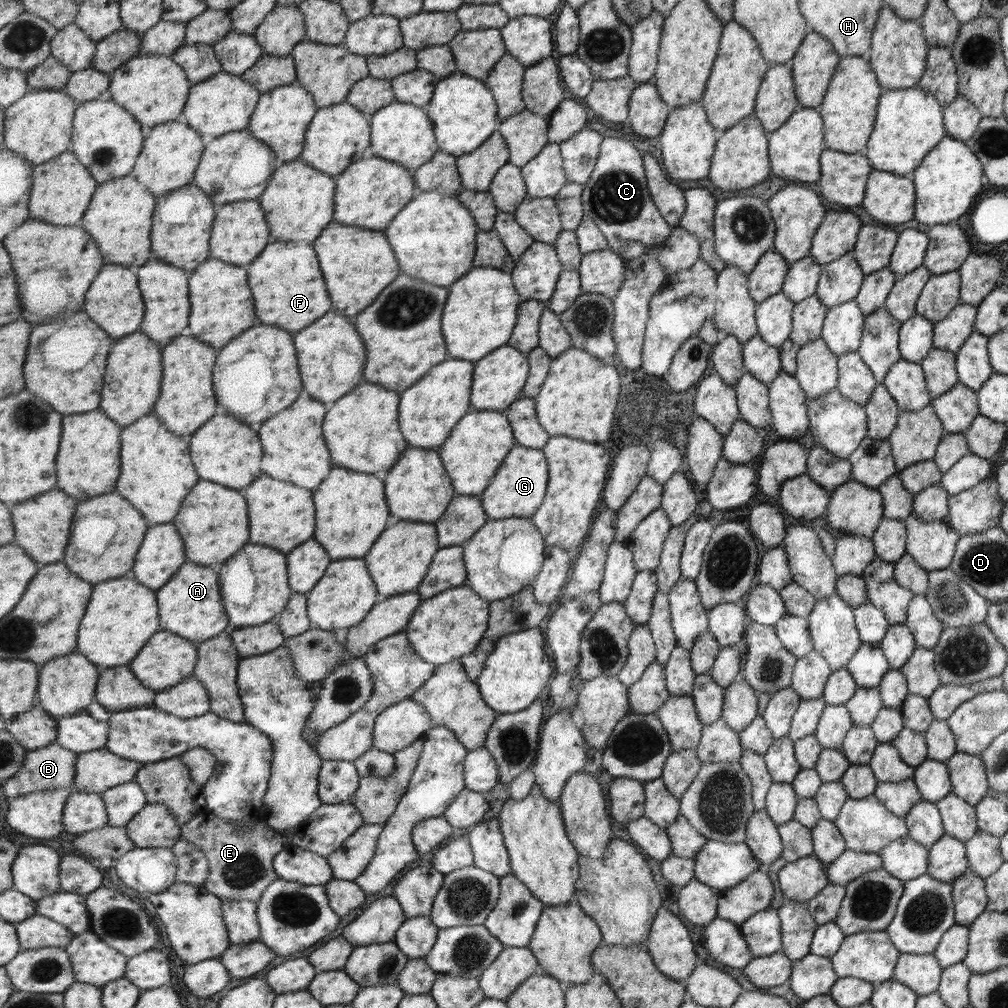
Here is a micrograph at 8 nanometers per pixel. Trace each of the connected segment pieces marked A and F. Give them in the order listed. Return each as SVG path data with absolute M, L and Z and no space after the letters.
M193 562L185 564L177 572L177 578L157 592L157 598L161 602L161 630L169 630L196 644L221 634L229 626L229 616L221 602L219 574L207 566Z
M273 242L265 254L249 268L249 286L257 302L257 316L263 324L279 326L283 330L299 332L311 326L317 318L325 316L333 302L325 286L325 278L317 254L307 242Z

